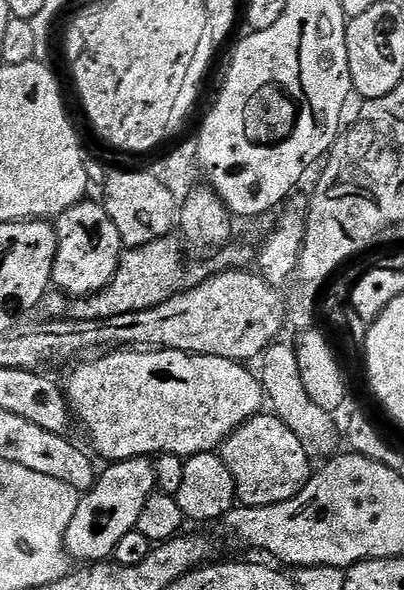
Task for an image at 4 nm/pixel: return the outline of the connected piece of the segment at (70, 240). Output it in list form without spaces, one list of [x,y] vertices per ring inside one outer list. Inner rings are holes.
[[[91,201],[78,202],[59,215],[54,223],[59,243],[51,280],[71,298],[89,298],[101,293],[113,280],[125,249],[117,225],[113,224],[105,206]]]

